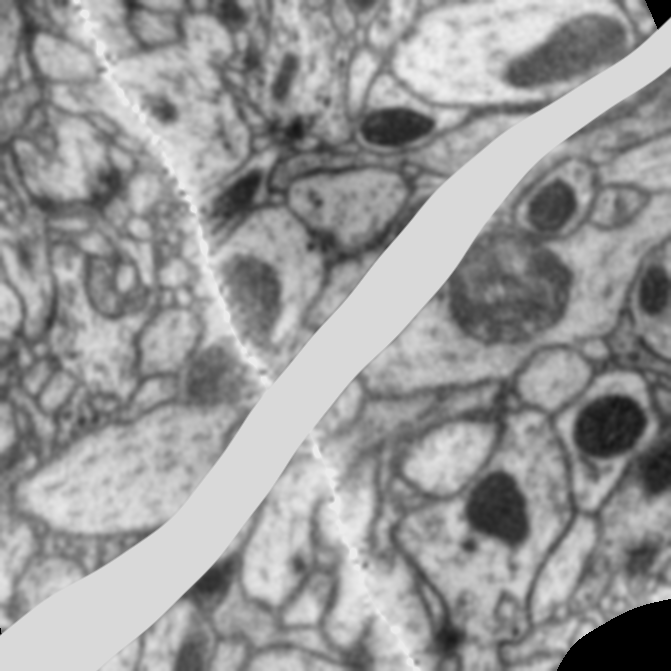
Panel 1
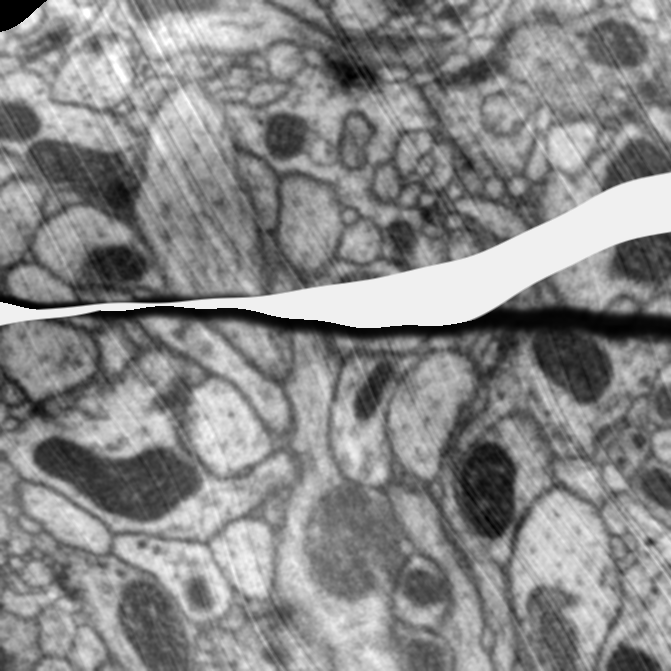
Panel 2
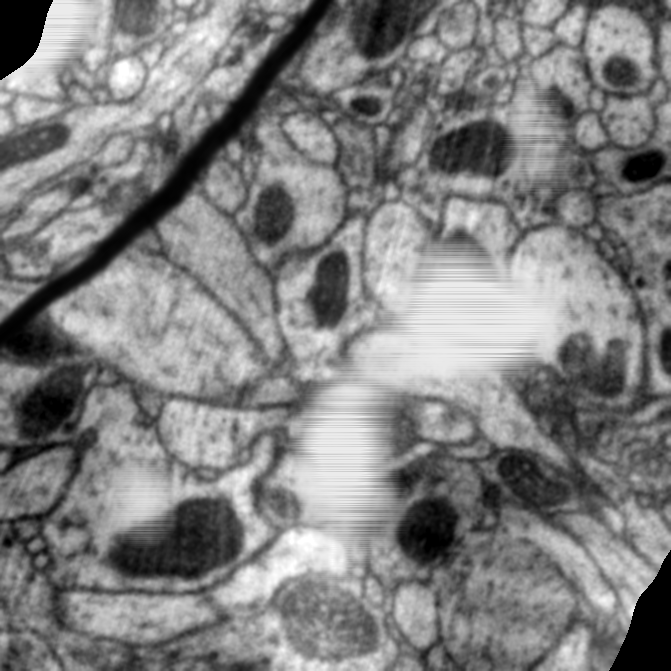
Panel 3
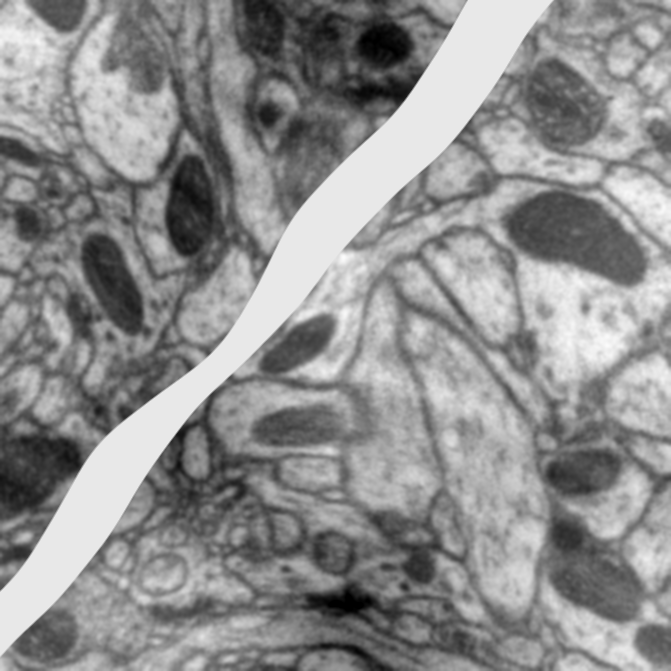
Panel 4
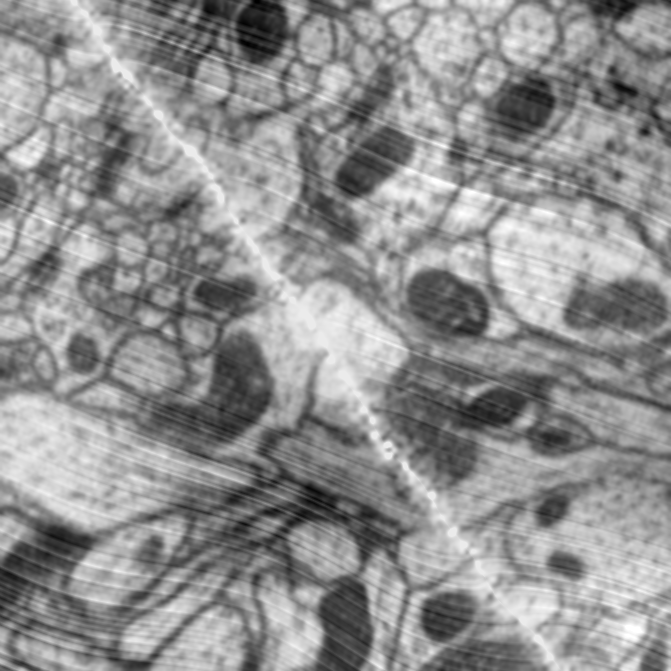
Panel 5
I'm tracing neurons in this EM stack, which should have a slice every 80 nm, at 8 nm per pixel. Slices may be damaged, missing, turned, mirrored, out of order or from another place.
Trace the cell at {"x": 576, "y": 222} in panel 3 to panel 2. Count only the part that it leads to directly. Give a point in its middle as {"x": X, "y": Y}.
{"x": 585, "y": 478}

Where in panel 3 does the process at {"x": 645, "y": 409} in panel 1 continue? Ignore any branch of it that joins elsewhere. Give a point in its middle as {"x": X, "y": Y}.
{"x": 303, "y": 549}

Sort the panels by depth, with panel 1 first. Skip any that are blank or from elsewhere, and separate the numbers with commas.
1, 5, 2, 4, 3

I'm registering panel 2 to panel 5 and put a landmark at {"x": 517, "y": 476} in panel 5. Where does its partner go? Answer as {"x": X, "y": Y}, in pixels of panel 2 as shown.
{"x": 361, "y": 653}

